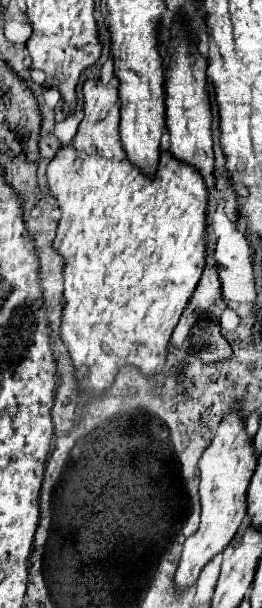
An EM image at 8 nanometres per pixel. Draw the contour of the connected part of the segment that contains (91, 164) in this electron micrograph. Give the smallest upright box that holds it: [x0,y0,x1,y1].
[47,76,207,396]

